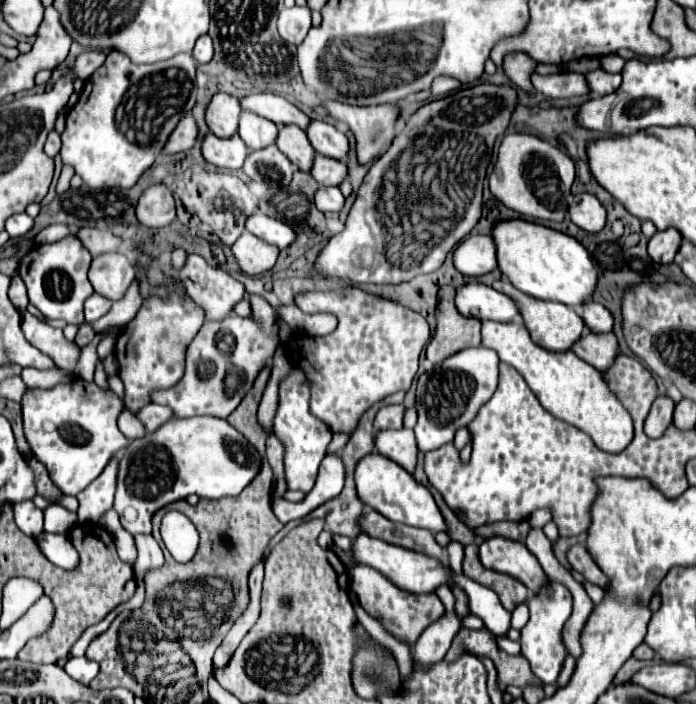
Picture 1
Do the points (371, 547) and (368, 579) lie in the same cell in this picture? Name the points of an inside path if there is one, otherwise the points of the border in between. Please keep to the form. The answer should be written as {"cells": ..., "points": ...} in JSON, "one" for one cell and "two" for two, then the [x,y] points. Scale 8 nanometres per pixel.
{"cells":"two","points":[[350,572],[358,566],[369,566],[371,569],[380,572],[380,574],[386,575],[386,578],[391,580],[398,588],[412,594],[421,594]]}

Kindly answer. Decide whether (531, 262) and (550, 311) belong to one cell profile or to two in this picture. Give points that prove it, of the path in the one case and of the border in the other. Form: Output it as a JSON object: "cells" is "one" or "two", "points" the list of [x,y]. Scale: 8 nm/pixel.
{"cells":"two","points":[[503,276],[512,283],[514,288],[521,290],[528,296],[533,296],[540,300],[559,302],[580,310]]}

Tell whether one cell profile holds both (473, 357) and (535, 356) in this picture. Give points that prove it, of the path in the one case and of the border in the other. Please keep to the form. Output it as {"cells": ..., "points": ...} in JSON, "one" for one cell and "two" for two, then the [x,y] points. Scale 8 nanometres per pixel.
{"cells":"two","points":[[481,345],[484,346],[484,348],[494,350],[494,352],[496,352],[496,354],[498,355],[498,358],[500,359],[501,363]]}

